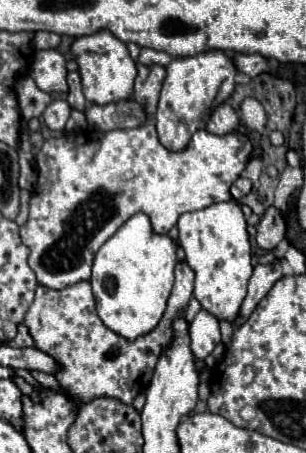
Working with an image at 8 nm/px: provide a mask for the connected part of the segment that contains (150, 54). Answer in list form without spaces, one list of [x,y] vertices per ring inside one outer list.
[[[143,47],[141,49],[141,55],[139,55],[139,61],[143,65],[153,65],[153,63],[159,63],[159,65],[167,65],[171,61],[171,57],[163,51],[155,51],[155,49],[149,49],[149,47]]]

